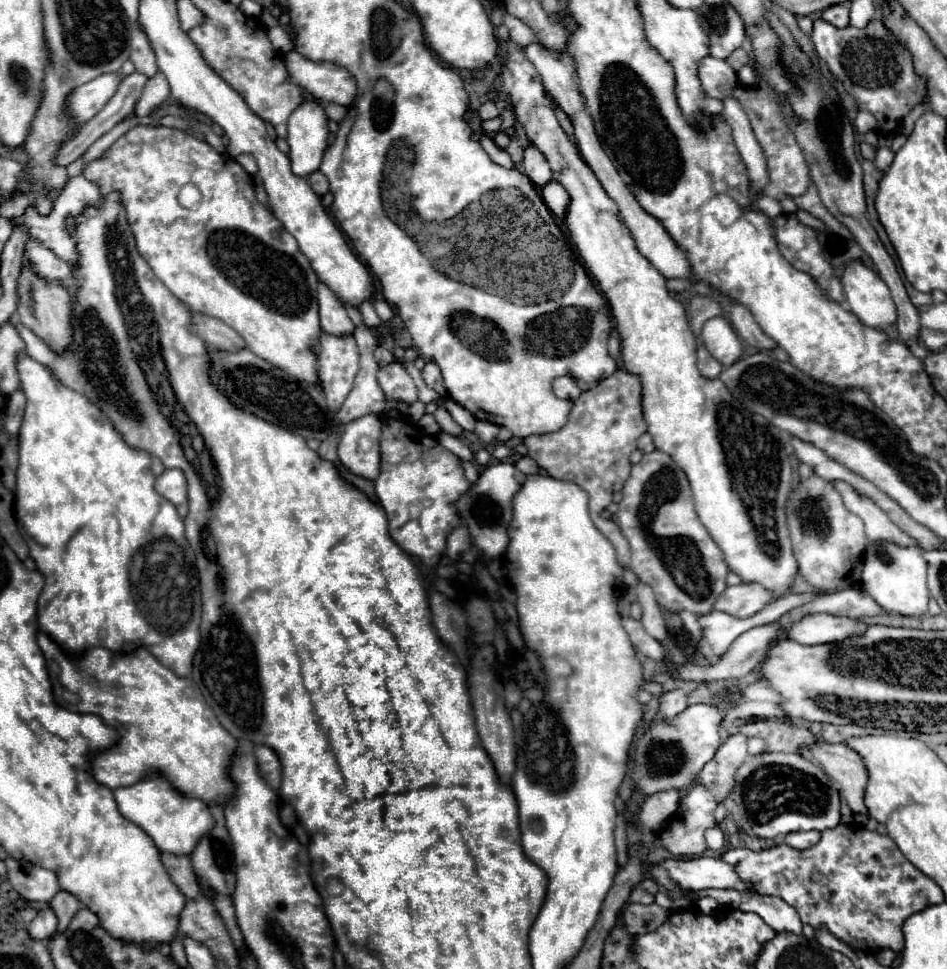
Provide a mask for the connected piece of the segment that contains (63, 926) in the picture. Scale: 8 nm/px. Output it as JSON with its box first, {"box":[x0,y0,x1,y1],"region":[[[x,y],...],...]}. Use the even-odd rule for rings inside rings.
{"box":[49,891,81,935],"region":[[[59,891],[59,893],[53,897],[53,901],[51,901],[49,905],[51,905],[53,913],[55,913],[55,915],[57,915],[57,919],[59,919],[57,935],[61,935],[61,933],[65,933],[65,931],[67,931],[67,927],[69,927],[71,919],[75,917],[75,913],[81,909],[81,903],[79,903],[79,899],[77,899],[77,897],[73,897],[71,893]]]}

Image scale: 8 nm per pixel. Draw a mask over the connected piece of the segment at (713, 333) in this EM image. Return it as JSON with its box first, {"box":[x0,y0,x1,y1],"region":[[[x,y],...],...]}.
{"box":[701,317,743,367],"region":[[[723,317],[709,319],[703,327],[701,339],[703,339],[705,347],[709,349],[709,353],[725,367],[733,365],[743,353],[743,347],[741,347],[737,333],[733,331],[731,323]]]}

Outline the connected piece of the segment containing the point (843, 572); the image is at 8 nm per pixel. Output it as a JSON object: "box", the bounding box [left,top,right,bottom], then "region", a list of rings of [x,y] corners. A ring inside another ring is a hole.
{"box":[787,475,867,595],"region":[[[811,475],[811,477],[807,477],[807,479],[803,479],[801,483],[799,483],[799,487],[791,493],[791,497],[789,497],[789,503],[791,503],[791,509],[789,509],[789,513],[787,513],[787,529],[789,529],[789,535],[791,535],[791,543],[793,543],[793,555],[795,555],[795,559],[797,559],[797,563],[799,563],[799,573],[801,573],[801,577],[817,591],[817,593],[827,593],[827,595],[831,595],[831,593],[839,593],[839,591],[843,591],[843,589],[849,589],[855,587],[855,585],[860,584],[861,581],[857,582],[855,579],[855,573],[857,573],[857,569],[861,568],[861,575],[863,570],[863,551],[867,549],[867,537],[865,537],[865,525],[863,525],[863,521],[857,517],[857,515],[853,515],[853,513],[849,513],[847,509],[845,509],[845,505],[843,505],[843,501],[841,501],[841,495],[837,493],[837,489],[833,489],[833,483],[831,481],[825,481],[825,479],[821,479],[821,477],[817,477],[817,475]],[[805,499],[817,499],[817,503],[815,503],[815,509],[821,513],[821,517],[827,521],[827,531],[821,531],[821,529],[805,529],[803,527],[803,523],[801,523],[801,519],[799,519],[799,515],[797,515],[797,509],[805,503]]]}

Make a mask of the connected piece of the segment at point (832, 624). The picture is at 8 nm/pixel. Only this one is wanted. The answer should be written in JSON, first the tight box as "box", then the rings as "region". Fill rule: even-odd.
{"box":[789,613,867,645],"region":[[[819,613],[819,615],[809,615],[799,623],[795,623],[789,631],[789,639],[801,645],[825,645],[825,643],[839,643],[849,637],[859,637],[865,631],[867,623],[859,619]]]}

